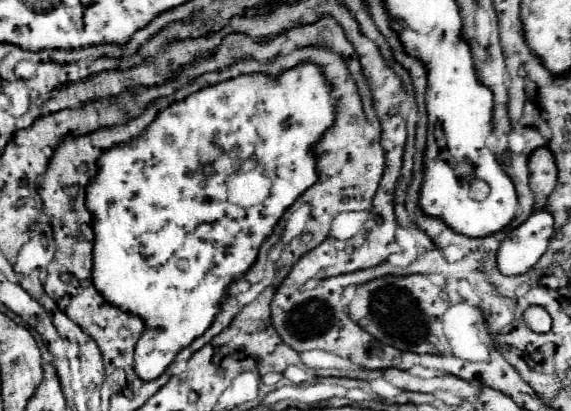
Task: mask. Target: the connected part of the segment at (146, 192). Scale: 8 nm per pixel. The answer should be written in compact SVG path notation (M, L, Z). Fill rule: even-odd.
M305 61L293 69L281 71L279 75L249 73L235 77L235 83L223 81L213 87L205 87L157 113L153 123L133 141L113 145L101 153L97 161L97 175L89 181L85 197L87 209L93 215L95 233L91 279L95 289L99 289L99 293L111 305L125 313L137 315L143 321L145 331L135 345L135 373L141 379L157 379L171 365L181 349L191 345L193 339L201 337L211 327L227 295L227 287L237 277L247 273L247 269L257 261L261 243L271 235L275 223L281 219L285 209L319 179L315 169L315 145L333 125L333 121L333 87L319 65ZM211 131L221 131L221 139L241 139L241 143L237 145L241 161L249 163L251 167L263 167L263 173L271 179L271 193L265 203L253 205L249 209L231 205L227 201L225 179L223 185L213 185L213 191L207 191L209 175L201 171L203 165L217 165L219 169L227 171L229 161L239 161L235 159L237 155L229 149L215 151L219 143L215 141L215 137L211 137ZM189 137L199 137L199 145L189 145L187 141L187 155L191 159L183 161L185 143L175 147L175 139ZM193 159L197 159L197 169L191 169L191 165L187 165Z

